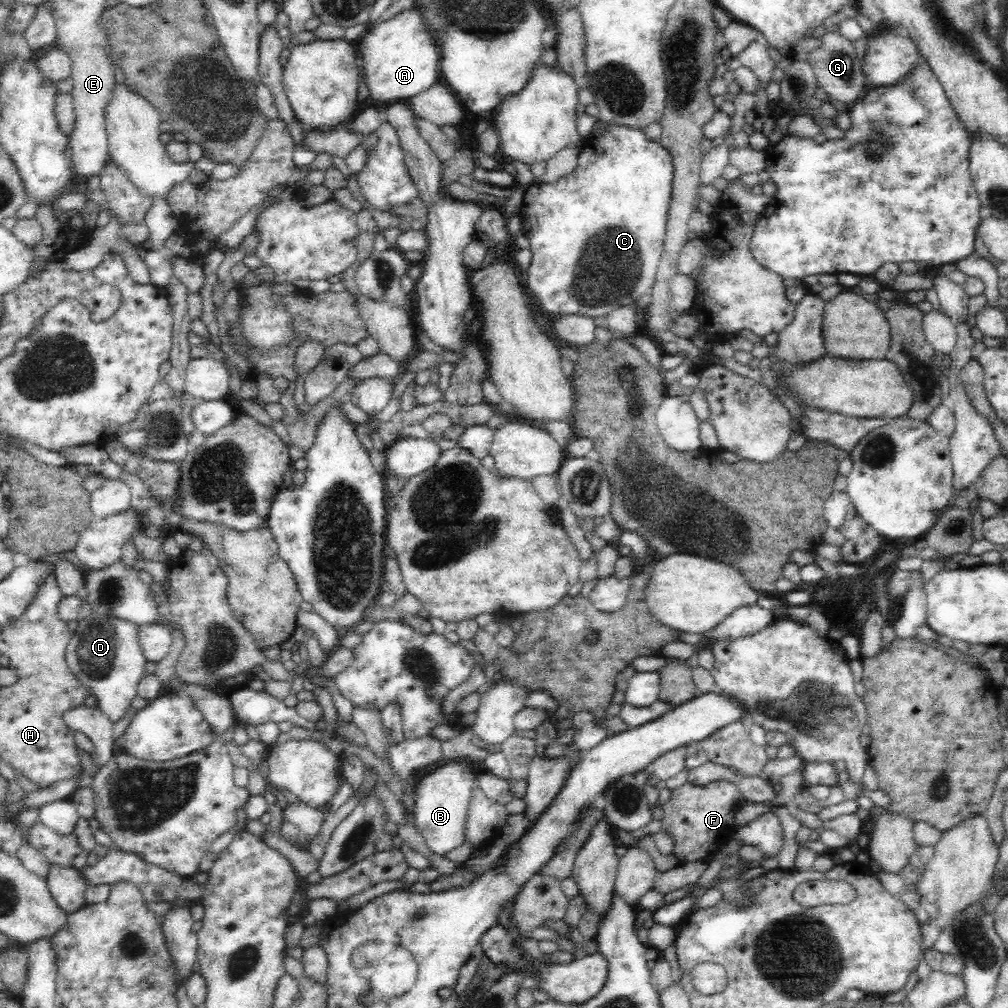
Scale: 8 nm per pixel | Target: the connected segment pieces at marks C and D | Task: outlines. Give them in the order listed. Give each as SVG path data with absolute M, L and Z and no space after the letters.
M607 124L605 133L597 139L587 138L580 149L579 161L576 168L566 176L555 180L553 183L538 183L530 185L524 190L523 201L521 203L520 217L522 224L522 234L530 239L529 248L532 251L530 266L523 276L523 286L526 294L532 294L538 300L538 306L550 314L550 318L560 315L580 315L592 317L606 316L615 308L622 305L634 305L638 297L651 294L652 286L656 282L657 266L659 265L665 235L666 224L670 200L672 200L672 157L670 153L662 147L661 143L652 142L646 139L644 132L636 128Z
M91 611L77 622L65 650L65 659L70 671L90 688L97 698L97 707L112 723L124 717L130 701L136 698L136 688L145 674L144 664L147 662L139 645L139 624Z

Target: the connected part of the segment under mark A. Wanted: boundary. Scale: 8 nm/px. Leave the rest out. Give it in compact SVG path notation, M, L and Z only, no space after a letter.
M410 8L368 30L360 40L358 52L364 63L370 100L375 103L390 105L407 101L441 82L440 48L420 10Z

